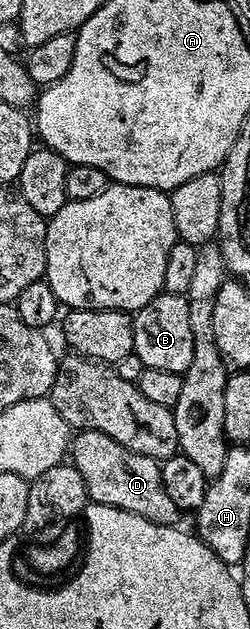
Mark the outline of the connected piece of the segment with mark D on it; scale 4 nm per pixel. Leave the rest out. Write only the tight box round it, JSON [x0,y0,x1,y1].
[70,431,182,526]

